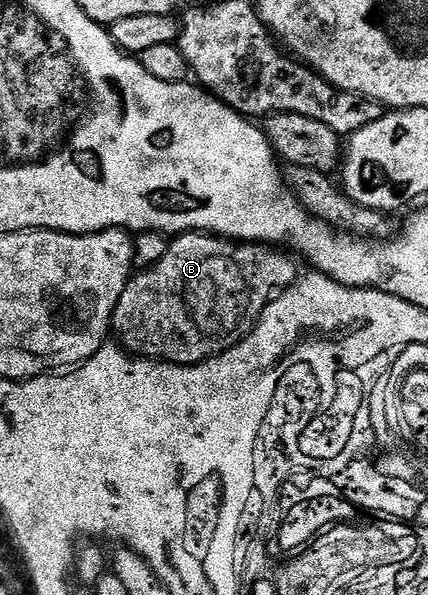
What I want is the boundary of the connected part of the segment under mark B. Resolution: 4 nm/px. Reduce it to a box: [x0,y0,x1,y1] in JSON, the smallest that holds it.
[111,231,300,367]

